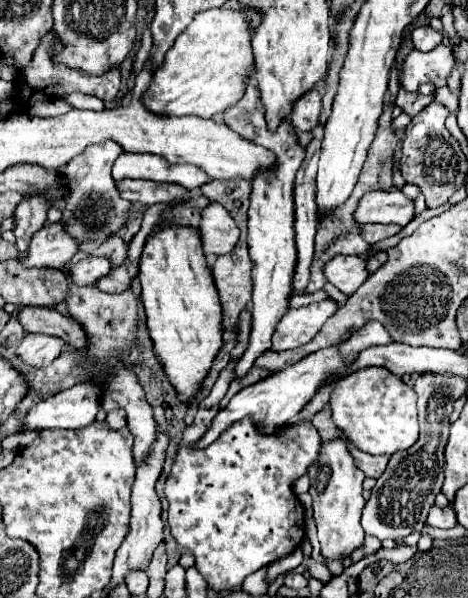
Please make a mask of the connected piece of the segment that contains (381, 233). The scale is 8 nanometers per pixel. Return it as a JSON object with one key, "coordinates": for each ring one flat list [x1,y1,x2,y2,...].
{"coordinates":[[361,225,361,231,365,233,365,239,371,241,371,245,383,241,385,237,397,235,401,231,399,225]]}

